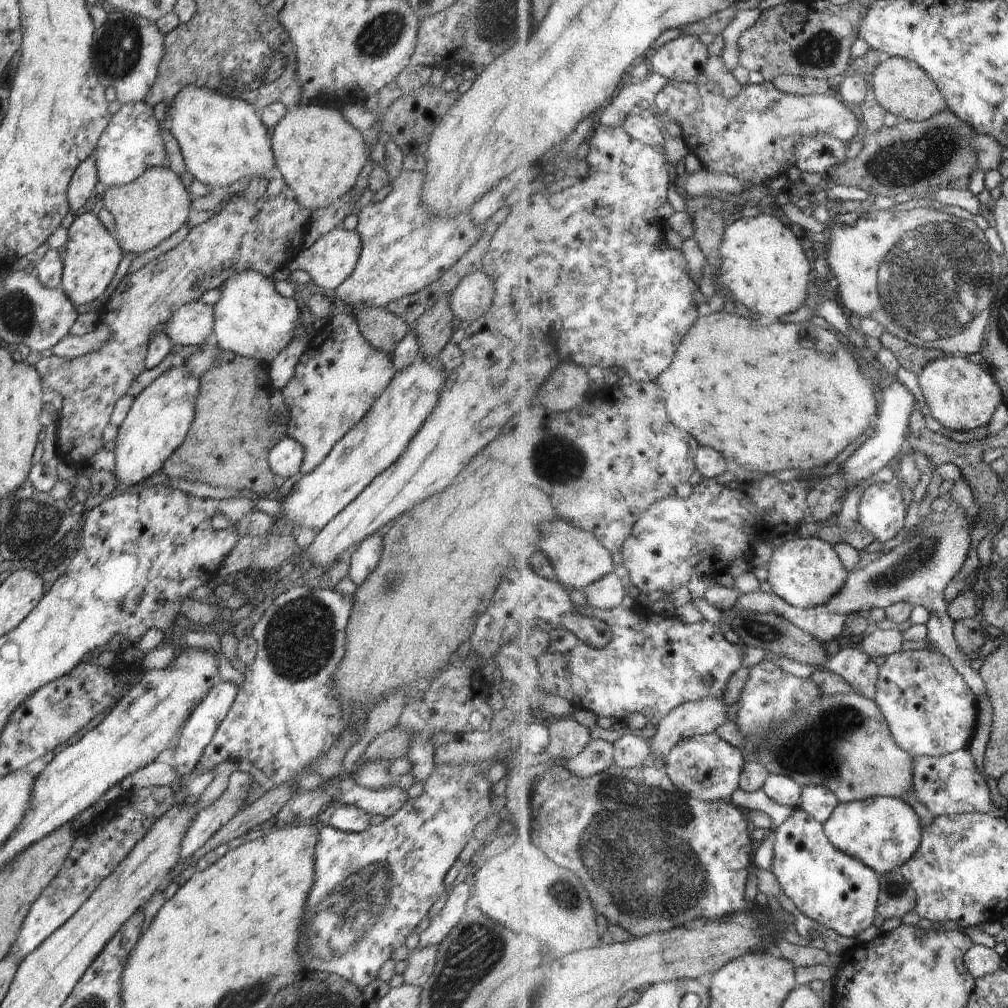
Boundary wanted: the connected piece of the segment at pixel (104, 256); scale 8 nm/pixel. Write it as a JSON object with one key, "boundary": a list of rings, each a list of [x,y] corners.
{"boundary":[[[93,213],[76,216],[67,231],[68,242],[64,244],[66,254],[62,256],[64,260],[62,261],[63,274],[60,288],[73,305],[85,305],[99,300],[106,292],[124,253],[114,235],[102,226],[100,219]]]}

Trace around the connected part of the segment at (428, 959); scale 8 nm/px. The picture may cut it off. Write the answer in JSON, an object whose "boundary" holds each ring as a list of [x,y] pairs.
{"boundary":[[[426,946],[426,948],[416,947],[410,951],[408,968],[404,971],[404,983],[416,986],[421,989],[434,972],[436,966],[437,947]]]}

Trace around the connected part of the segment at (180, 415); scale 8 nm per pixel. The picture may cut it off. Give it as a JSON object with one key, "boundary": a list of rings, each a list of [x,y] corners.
{"boundary":[[[182,363],[164,372],[136,396],[123,423],[117,428],[116,448],[113,451],[116,461],[114,474],[120,489],[136,486],[156,474],[180,448],[194,420],[198,392],[200,379],[192,376],[192,372],[188,372]]]}

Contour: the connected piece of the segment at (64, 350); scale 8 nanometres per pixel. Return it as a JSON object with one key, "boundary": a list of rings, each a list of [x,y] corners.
{"boundary":[[[99,322],[96,328],[83,335],[65,336],[58,344],[52,347],[54,355],[73,359],[83,354],[100,350],[104,344],[108,344],[112,332],[104,322]]]}

